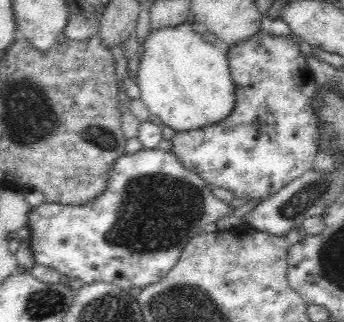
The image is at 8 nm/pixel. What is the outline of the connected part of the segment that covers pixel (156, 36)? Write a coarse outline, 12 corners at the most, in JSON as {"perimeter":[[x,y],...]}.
{"perimeter":[[189,23],[142,43],[139,98],[175,132],[234,108],[226,50]]}

